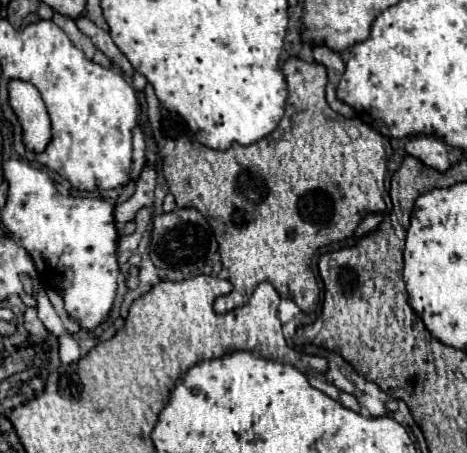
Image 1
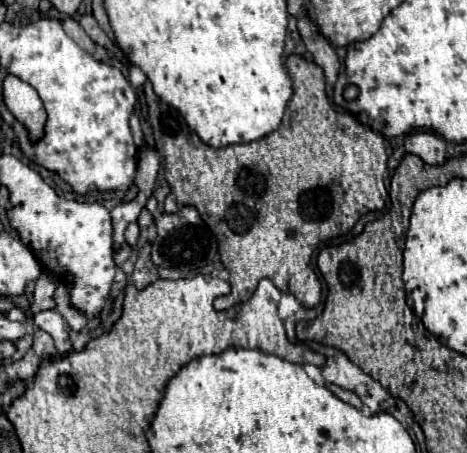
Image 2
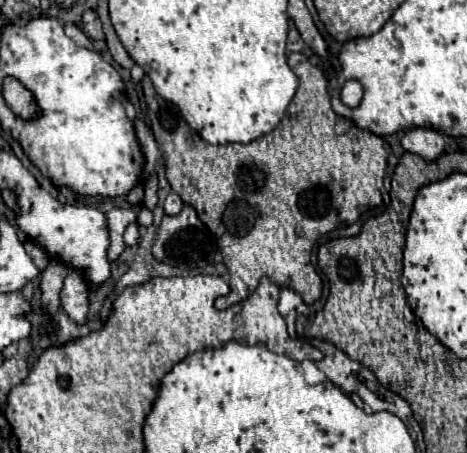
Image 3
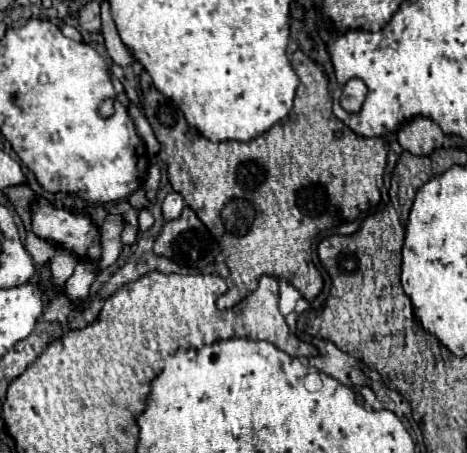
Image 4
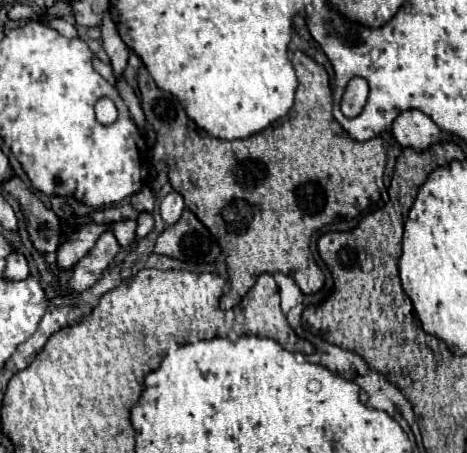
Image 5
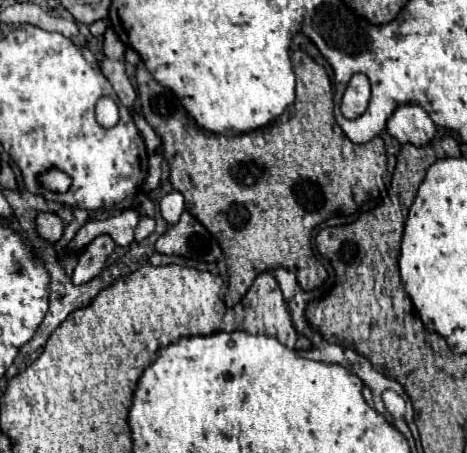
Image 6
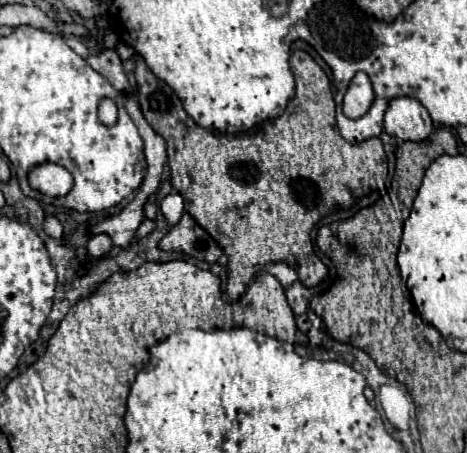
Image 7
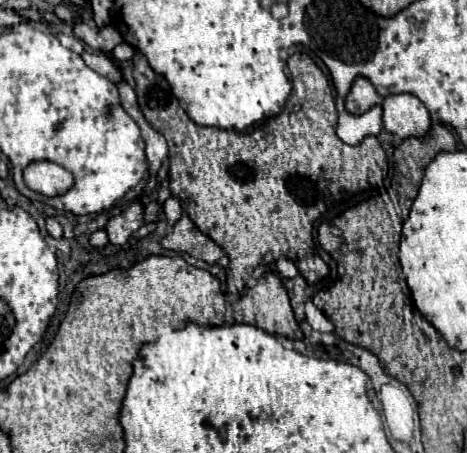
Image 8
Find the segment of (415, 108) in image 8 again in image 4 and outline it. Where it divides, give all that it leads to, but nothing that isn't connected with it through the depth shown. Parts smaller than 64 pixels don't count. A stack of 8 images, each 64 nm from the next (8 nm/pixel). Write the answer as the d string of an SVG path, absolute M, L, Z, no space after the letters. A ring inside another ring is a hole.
M414 118L398 130L398 142L416 156L430 156L444 142L444 132L428 118Z

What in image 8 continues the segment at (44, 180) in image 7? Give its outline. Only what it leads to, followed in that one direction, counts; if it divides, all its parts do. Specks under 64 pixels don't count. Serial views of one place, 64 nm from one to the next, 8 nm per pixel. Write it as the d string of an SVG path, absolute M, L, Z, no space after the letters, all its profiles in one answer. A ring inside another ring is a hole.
M48 160L32 162L24 169L23 178L30 189L46 197L63 195L74 184L72 174L66 168Z

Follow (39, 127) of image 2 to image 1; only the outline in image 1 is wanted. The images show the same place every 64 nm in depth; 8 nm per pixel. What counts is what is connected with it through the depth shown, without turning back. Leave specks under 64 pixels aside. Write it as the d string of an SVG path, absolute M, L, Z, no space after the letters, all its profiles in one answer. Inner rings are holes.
M12 80L8 92L10 106L14 108L24 130L26 148L32 152L44 152L44 148L52 140L52 128L38 88L22 80Z

